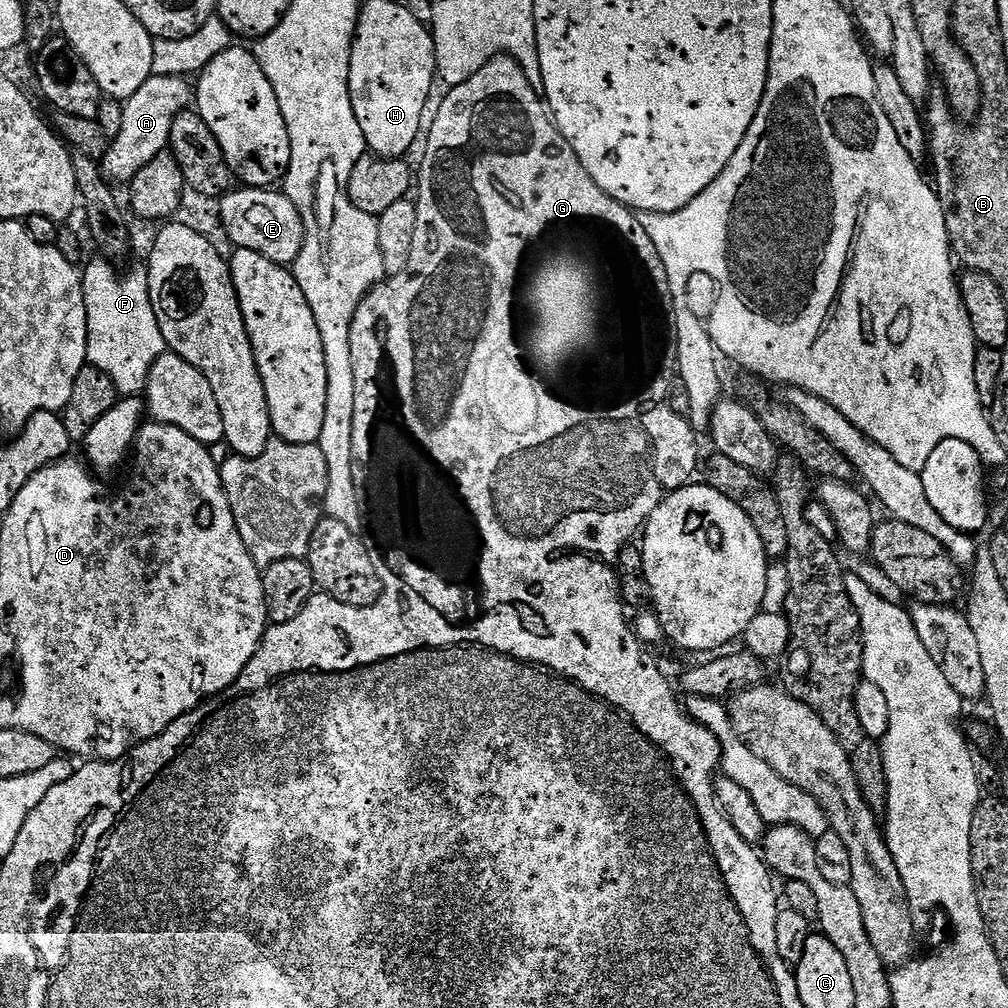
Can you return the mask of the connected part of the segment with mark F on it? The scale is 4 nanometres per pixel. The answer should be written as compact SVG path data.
M95 259L81 273L87 310L88 364L108 374L121 397L134 398L143 393L154 362L167 351L150 302L148 275L140 272L118 276L111 261Z

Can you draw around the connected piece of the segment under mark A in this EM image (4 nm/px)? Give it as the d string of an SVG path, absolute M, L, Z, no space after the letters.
M153 75L142 82L141 88L129 100L123 101L122 130L110 140L108 153L102 161L102 171L109 181L127 185L136 177L138 170L146 166L146 162L154 162L154 158L168 148L174 118L189 111L194 100L193 85L188 83L182 76Z

